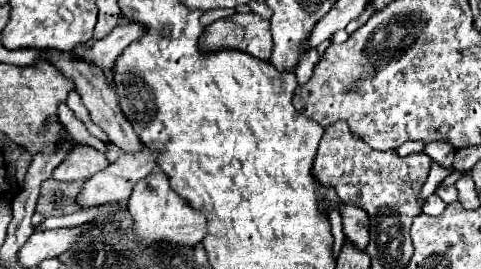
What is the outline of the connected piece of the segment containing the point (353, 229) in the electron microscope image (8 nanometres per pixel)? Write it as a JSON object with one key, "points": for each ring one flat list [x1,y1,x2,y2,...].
{"points":[[341,205,341,215,343,215,345,237,359,249,365,249,369,243,369,215,367,215,367,211,363,211,355,205]]}

